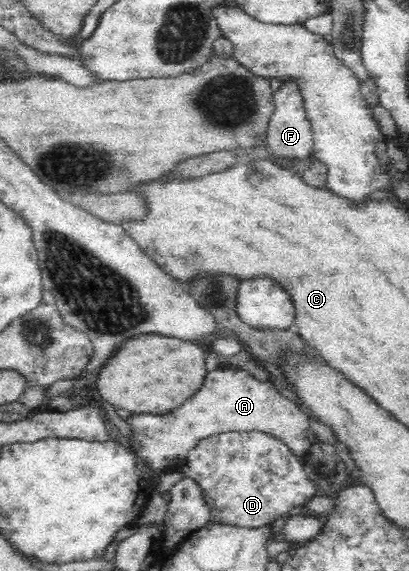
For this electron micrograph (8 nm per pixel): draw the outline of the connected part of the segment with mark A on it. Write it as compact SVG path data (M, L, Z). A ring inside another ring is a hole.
M240 369L213 370L198 392L180 408L164 413L134 414L130 424L134 432L132 450L157 475L166 468L178 469L202 439L222 432L267 432L283 440L299 458L317 441L308 425L308 416L292 400L284 397L270 380L260 381Z

